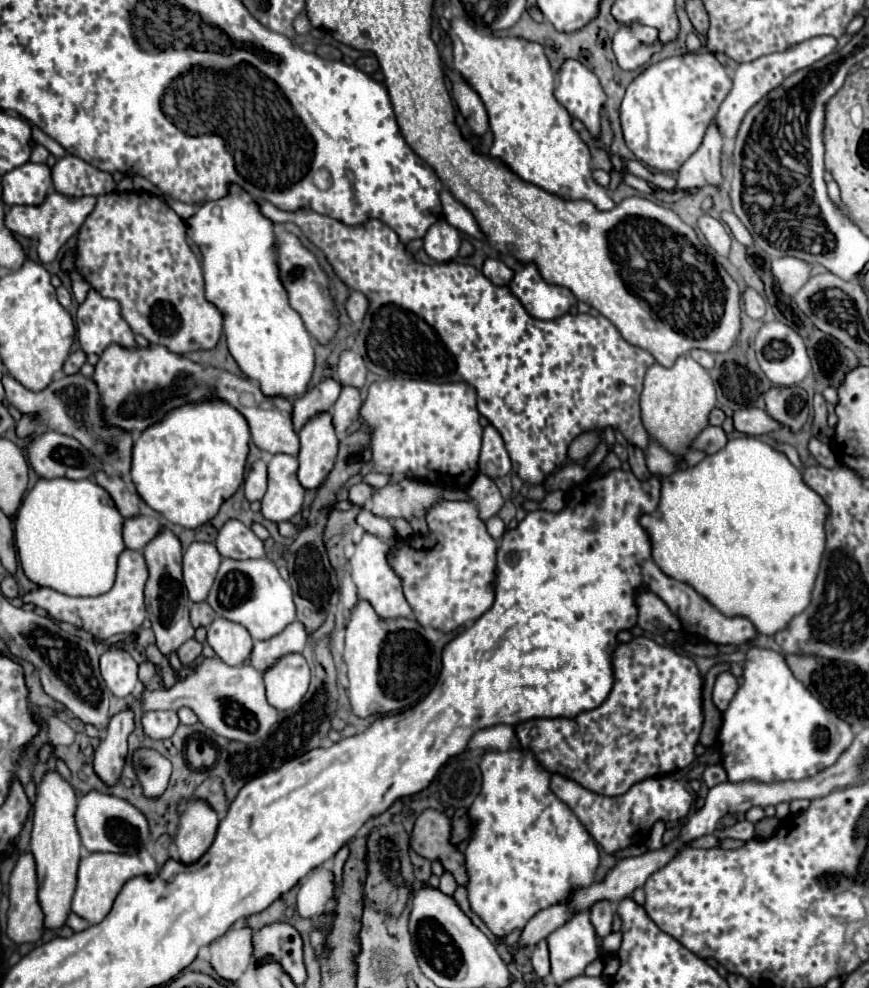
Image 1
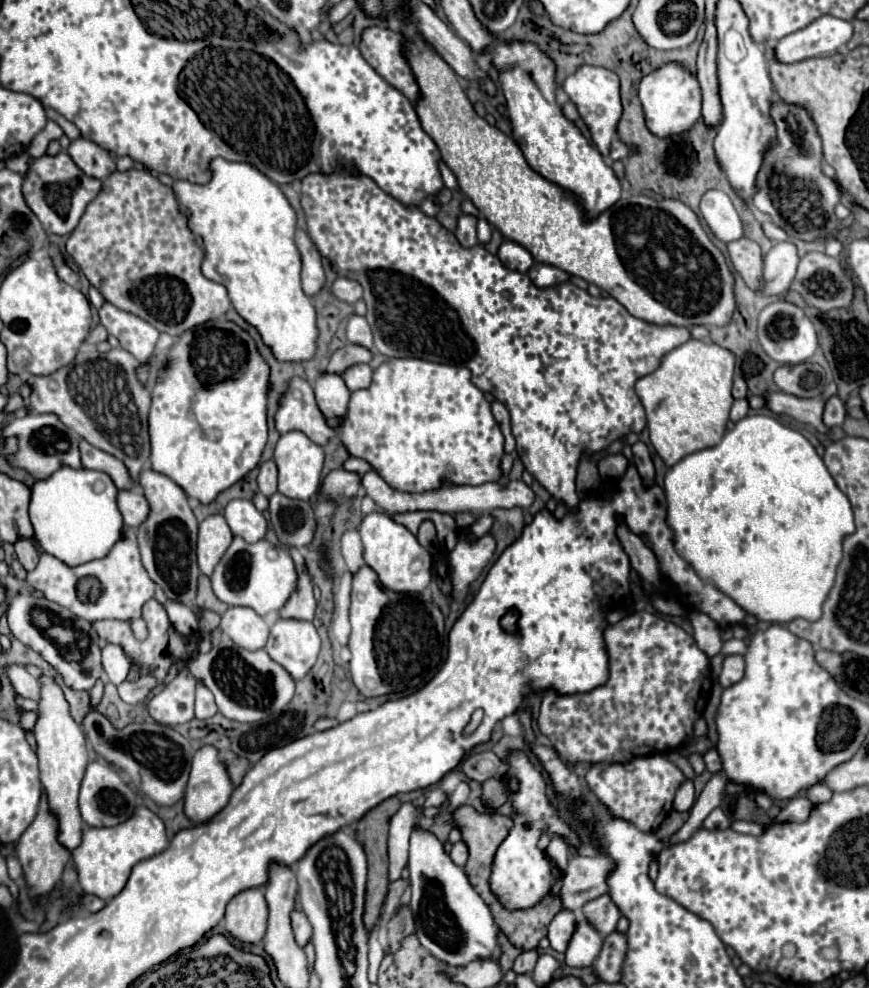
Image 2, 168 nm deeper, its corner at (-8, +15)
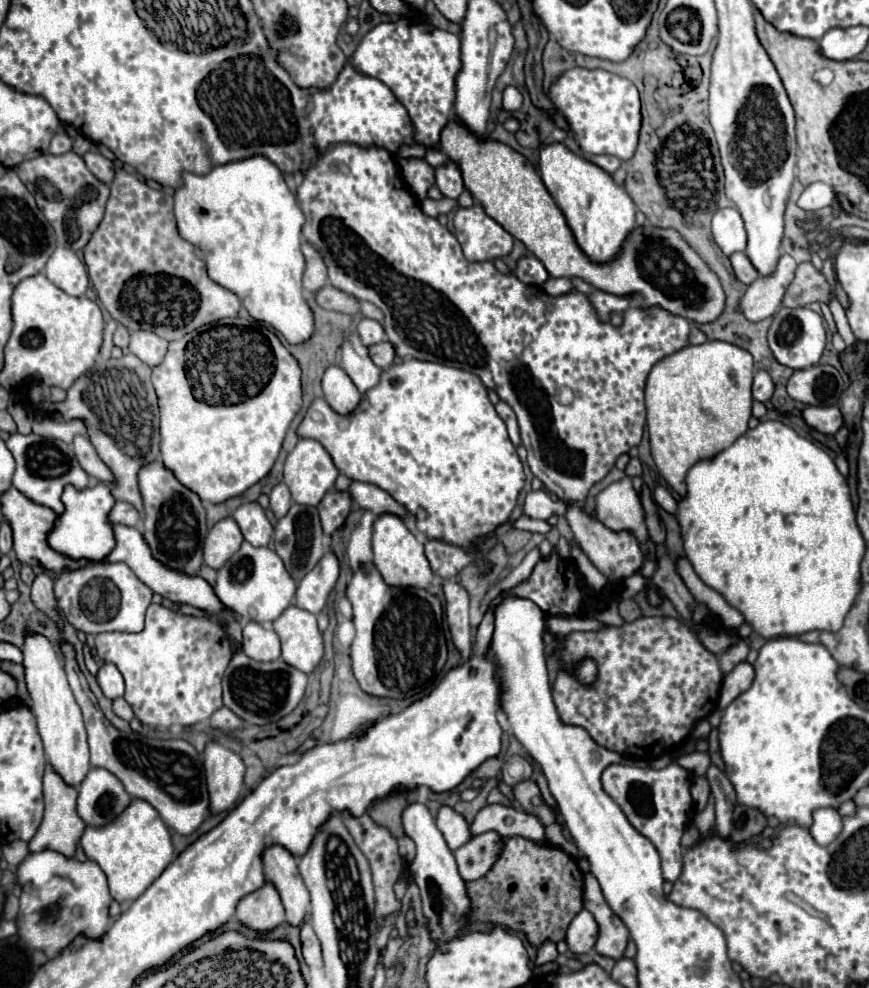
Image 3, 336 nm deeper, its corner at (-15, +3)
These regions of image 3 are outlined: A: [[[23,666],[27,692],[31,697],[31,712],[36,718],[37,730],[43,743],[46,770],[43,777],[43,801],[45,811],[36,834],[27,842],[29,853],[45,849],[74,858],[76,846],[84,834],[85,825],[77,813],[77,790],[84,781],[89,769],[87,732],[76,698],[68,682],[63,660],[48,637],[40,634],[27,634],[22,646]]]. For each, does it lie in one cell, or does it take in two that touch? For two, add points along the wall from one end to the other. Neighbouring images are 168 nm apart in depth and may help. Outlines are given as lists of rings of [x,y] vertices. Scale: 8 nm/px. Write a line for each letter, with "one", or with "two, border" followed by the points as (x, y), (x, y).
A: two, border (46, 764), (69, 786), (76, 790)

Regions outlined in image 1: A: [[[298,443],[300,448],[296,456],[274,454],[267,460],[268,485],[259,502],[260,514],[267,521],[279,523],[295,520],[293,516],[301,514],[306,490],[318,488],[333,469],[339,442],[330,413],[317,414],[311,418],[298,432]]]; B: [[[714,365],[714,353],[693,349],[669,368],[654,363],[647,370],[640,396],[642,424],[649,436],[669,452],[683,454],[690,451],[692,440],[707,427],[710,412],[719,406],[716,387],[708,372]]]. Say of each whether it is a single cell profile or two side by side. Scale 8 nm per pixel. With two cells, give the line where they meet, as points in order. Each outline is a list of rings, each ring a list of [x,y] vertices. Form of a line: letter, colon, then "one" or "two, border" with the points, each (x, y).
A: two, border (296, 456), (296, 478), (305, 491)
B: two, border (688, 355), (698, 363), (707, 371)

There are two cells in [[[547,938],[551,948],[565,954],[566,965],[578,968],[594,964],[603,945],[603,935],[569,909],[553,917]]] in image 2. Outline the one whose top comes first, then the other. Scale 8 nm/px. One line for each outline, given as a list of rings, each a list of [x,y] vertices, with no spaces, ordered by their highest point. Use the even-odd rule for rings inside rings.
[[[562,909],[557,916],[553,917],[548,925],[547,933],[551,948],[561,953],[567,950],[569,940],[577,928],[578,920],[578,914],[569,909]]]
[[[579,918],[577,928],[564,951],[566,965],[589,967],[597,960],[602,945],[603,935],[589,925],[587,920]]]

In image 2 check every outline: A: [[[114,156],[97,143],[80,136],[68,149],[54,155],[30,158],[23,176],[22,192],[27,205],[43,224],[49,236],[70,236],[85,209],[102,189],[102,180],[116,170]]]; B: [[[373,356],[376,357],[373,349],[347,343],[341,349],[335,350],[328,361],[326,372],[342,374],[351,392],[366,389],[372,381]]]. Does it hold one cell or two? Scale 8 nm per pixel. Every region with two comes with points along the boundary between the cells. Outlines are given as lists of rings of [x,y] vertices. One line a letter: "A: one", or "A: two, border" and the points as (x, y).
A: two, border (66, 151), (86, 174), (101, 180)
B: two, border (370, 364), (365, 362), (351, 364), (341, 373)

